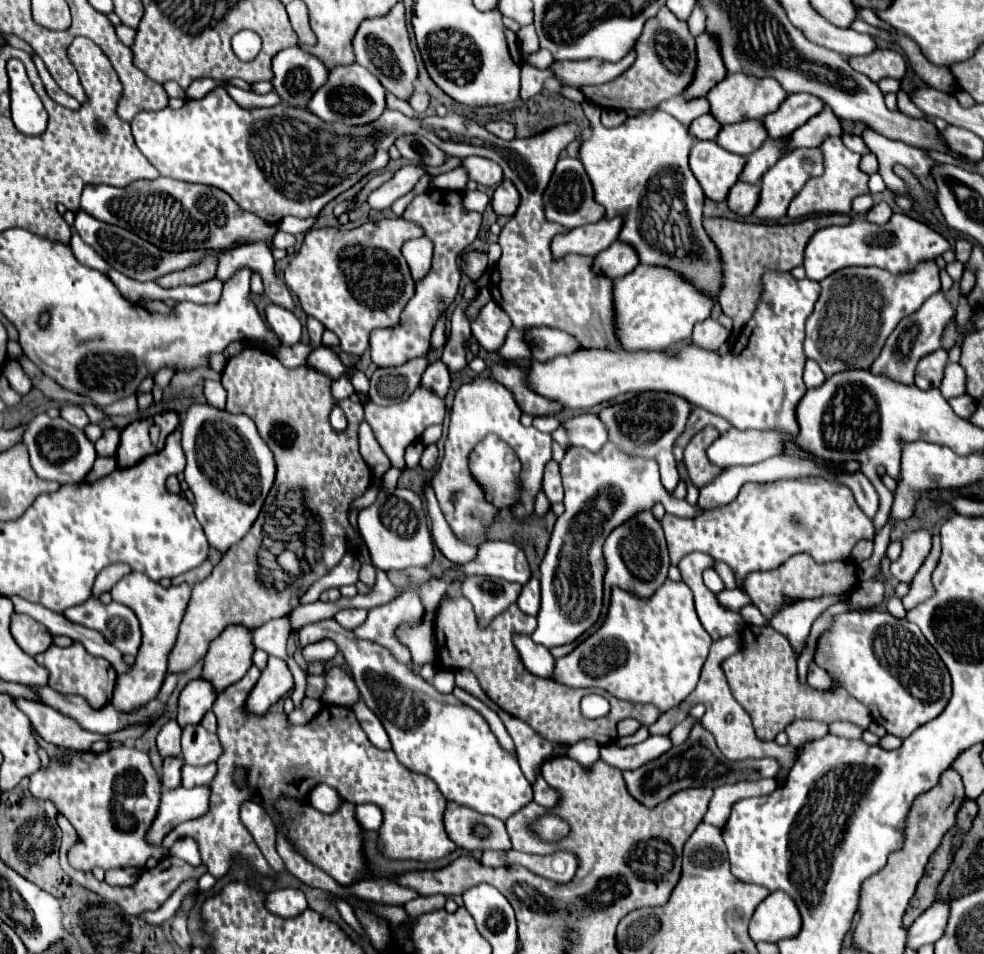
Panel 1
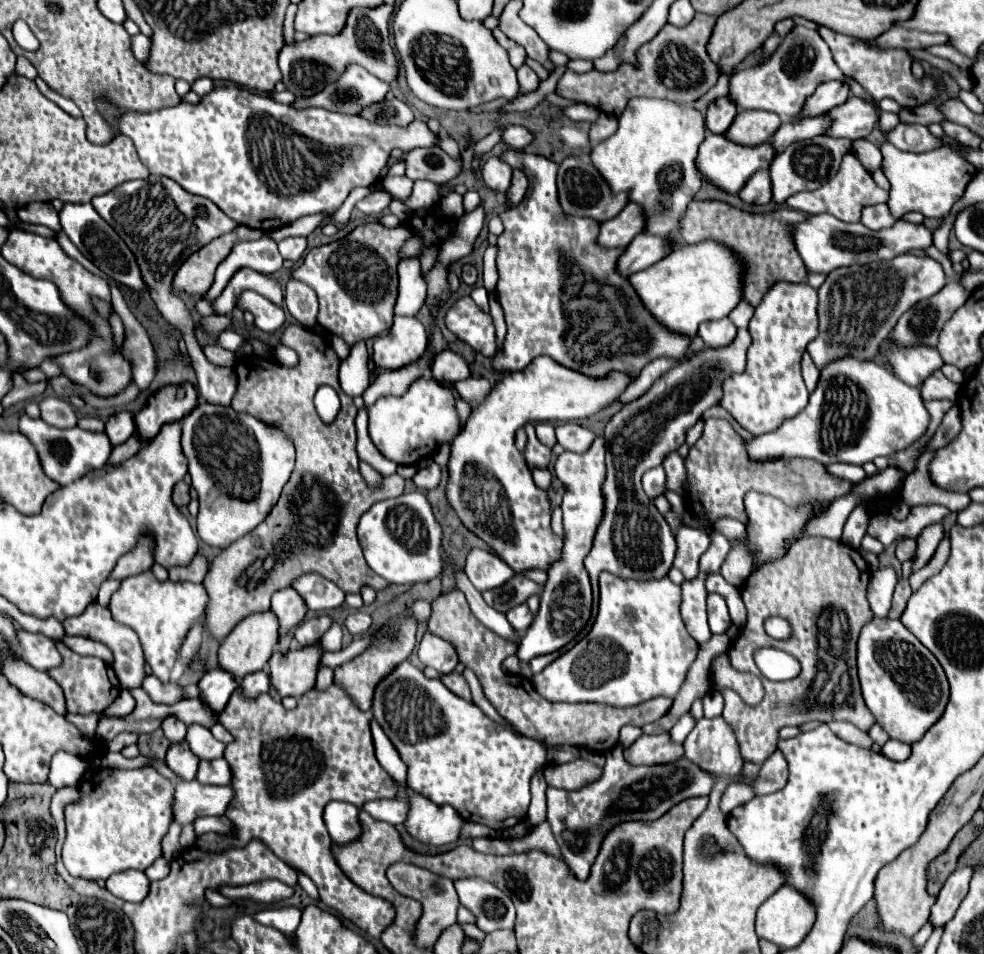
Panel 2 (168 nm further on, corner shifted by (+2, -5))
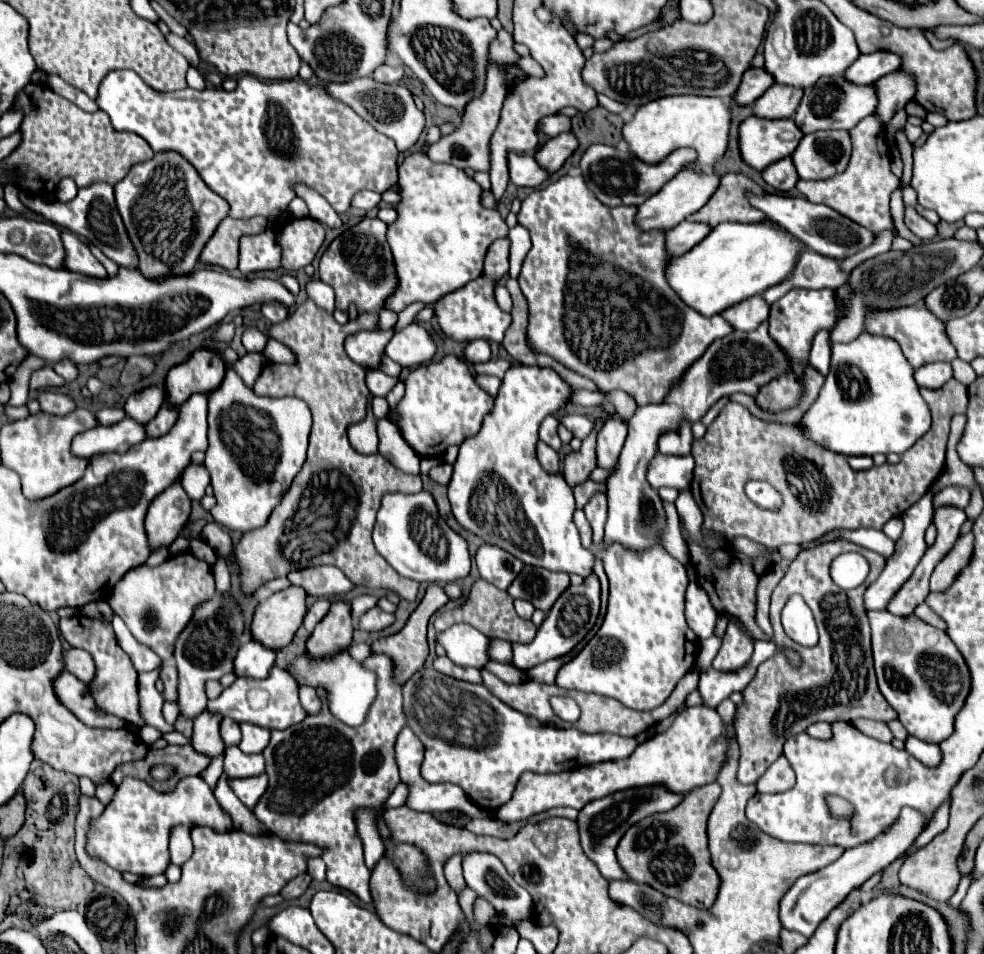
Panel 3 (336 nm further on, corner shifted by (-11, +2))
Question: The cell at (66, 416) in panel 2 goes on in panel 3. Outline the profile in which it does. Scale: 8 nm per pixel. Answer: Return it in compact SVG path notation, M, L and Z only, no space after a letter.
M41 392L39 404L43 412L55 414L55 416L67 416L69 412L73 412L73 408L77 408L73 398L63 392Z

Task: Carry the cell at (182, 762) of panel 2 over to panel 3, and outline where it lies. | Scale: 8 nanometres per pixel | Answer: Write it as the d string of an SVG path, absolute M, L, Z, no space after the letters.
M201 712L201 716L193 720L191 746L195 748L195 752L201 752L209 758L217 758L223 754L225 744L219 736L219 722L221 722L221 716L211 712Z

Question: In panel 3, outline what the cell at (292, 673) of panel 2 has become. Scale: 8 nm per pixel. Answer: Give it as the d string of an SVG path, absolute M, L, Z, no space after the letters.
M335 602L329 614L317 624L313 634L307 640L309 656L333 656L333 652L341 652L341 648L349 648L353 634L351 608L349 604Z

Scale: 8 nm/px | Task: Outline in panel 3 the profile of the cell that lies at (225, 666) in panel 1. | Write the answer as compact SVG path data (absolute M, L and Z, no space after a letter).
M289 586L287 590L275 592L257 604L253 622L251 622L251 638L261 640L267 648L285 648L291 644L297 628L303 622L307 612L305 606L307 594L303 588Z

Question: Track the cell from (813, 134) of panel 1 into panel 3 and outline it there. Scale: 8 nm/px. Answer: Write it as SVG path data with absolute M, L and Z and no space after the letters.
M891 72L881 80L877 80L875 86L877 86L877 112L873 112L873 116L879 116L883 128L887 130L895 112L905 108L905 104L913 100L915 84L909 74Z

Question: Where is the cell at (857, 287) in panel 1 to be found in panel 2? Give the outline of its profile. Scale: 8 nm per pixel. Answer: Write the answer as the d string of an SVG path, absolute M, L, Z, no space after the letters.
M898 255L880 265L848 265L828 273L828 279L818 289L820 303L820 333L808 345L808 353L822 369L832 359L852 355L856 359L874 359L880 343L890 335L898 317L916 301L928 299L946 285L942 265L926 255Z

